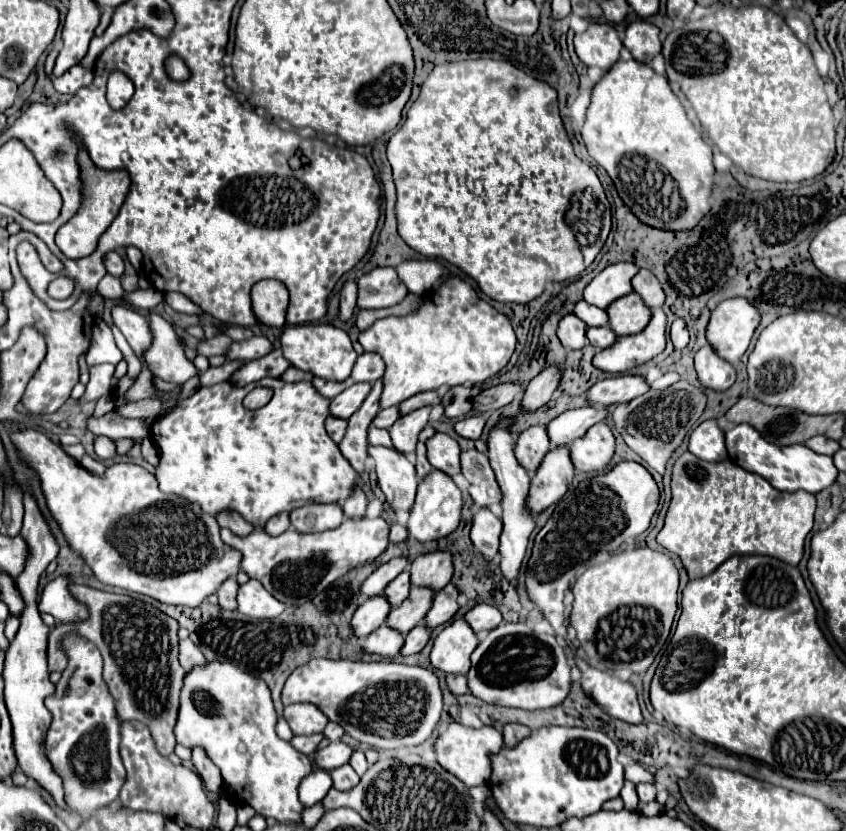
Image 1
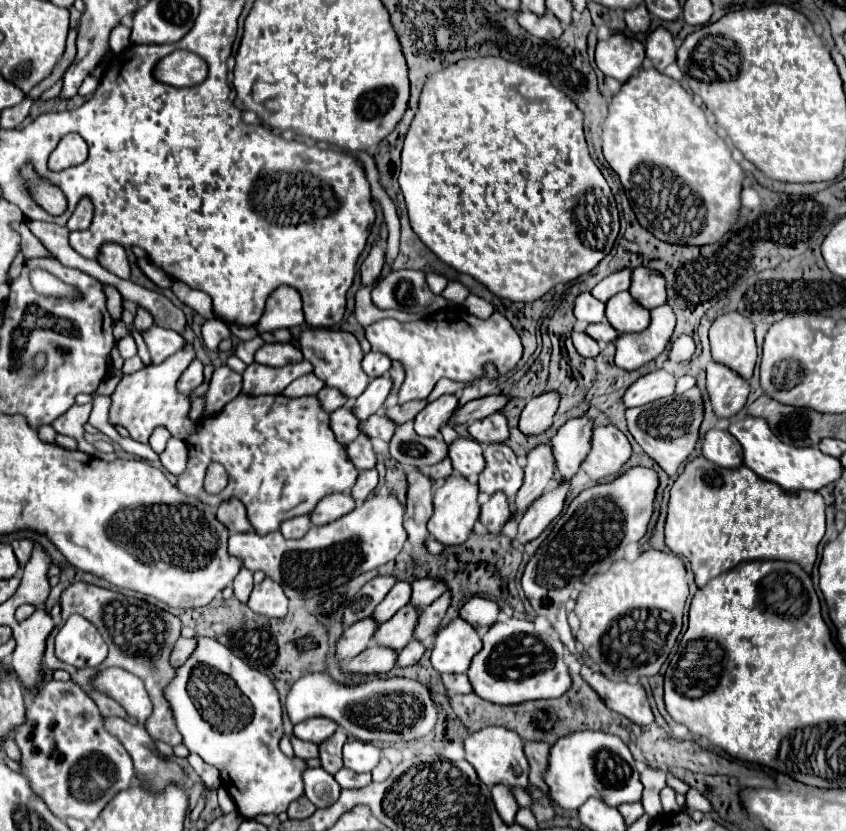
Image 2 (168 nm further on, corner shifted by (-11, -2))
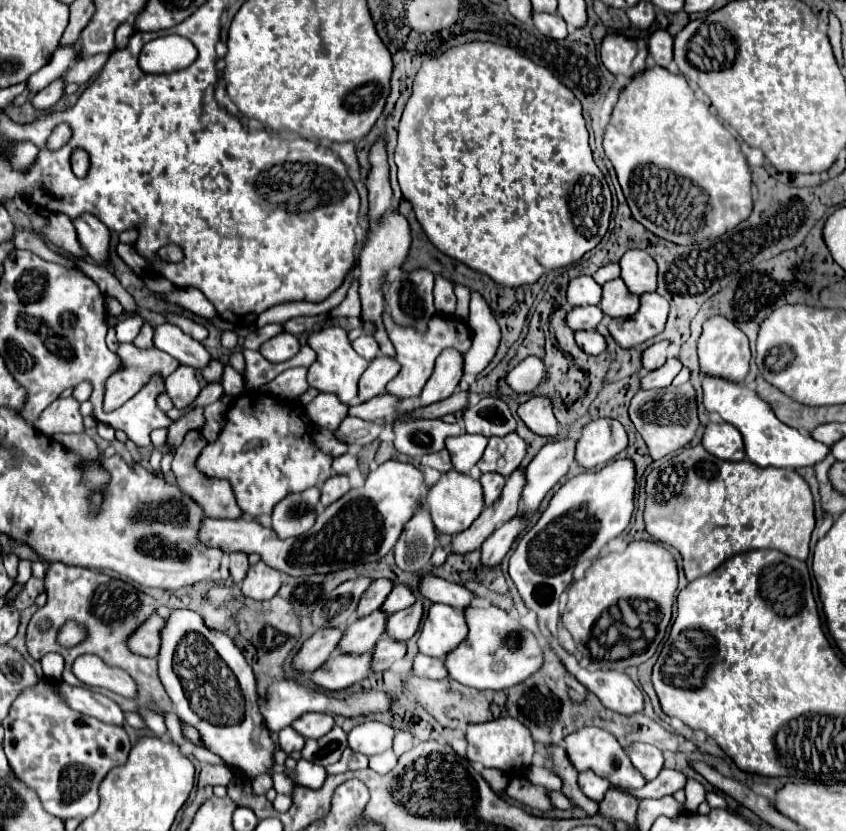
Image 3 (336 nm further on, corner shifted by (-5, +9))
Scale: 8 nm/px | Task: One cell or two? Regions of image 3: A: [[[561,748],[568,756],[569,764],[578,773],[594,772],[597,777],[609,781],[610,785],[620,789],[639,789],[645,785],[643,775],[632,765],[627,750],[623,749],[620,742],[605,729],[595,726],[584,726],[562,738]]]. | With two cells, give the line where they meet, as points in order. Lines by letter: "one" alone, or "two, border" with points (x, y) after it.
A: one

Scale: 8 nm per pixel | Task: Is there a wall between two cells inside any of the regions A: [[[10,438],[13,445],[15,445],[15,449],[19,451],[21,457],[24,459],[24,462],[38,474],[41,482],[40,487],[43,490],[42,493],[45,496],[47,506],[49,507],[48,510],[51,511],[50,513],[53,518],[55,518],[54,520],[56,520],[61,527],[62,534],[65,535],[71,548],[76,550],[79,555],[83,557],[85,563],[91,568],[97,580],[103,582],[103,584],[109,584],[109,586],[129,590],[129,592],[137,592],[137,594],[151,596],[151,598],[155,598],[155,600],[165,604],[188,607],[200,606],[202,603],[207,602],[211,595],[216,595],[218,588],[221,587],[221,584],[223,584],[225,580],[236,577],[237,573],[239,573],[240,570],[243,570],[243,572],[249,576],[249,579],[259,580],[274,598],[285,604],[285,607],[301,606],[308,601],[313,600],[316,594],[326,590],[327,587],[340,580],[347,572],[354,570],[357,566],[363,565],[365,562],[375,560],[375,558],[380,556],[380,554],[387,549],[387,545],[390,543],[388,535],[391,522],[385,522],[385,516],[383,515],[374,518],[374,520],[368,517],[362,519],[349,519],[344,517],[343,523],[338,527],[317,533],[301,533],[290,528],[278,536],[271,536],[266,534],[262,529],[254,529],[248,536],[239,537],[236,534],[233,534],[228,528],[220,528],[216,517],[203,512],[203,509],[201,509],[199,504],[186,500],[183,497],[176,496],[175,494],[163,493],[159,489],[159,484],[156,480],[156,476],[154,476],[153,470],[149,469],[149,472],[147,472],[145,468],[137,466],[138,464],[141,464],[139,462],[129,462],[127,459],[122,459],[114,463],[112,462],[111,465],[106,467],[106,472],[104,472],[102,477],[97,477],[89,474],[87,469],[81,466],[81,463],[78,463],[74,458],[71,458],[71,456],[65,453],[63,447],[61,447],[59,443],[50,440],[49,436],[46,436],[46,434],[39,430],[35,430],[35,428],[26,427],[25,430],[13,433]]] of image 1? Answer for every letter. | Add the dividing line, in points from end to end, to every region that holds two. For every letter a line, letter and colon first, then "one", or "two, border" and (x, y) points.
A: two, border (220, 528), (220, 539), (224, 543), (231, 545), (241, 555), (240, 569)

